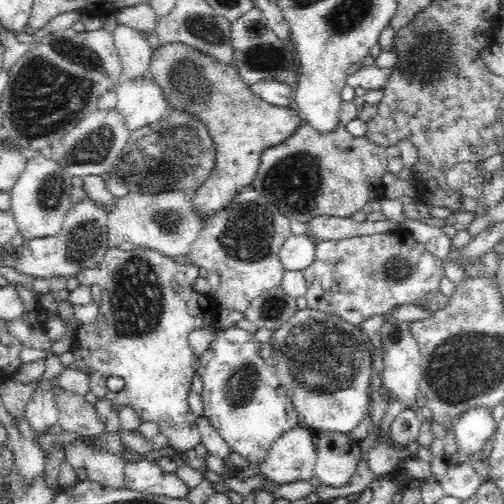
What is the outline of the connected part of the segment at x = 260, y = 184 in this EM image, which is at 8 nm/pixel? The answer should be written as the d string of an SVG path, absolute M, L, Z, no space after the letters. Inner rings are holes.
M302 118L300 126L289 139L262 153L253 187L292 222L308 223L316 216L351 217L382 193L382 177L389 172L388 159L386 147L369 141L366 136L356 138L350 135L344 124L336 127L334 132L322 135Z

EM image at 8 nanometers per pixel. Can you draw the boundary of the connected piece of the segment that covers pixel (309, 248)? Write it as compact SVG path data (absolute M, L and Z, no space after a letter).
M292 236L280 250L280 261L285 271L304 271L316 257L316 242L310 237Z

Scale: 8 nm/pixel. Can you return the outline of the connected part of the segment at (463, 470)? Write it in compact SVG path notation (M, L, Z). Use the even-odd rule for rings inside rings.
M467 462L450 465L448 472L440 480L445 496L459 498L462 502L476 494L483 482L472 464L469 465Z

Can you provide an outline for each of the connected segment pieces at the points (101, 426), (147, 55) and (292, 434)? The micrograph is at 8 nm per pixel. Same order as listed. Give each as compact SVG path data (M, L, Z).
M60 386L54 391L56 407L59 412L59 425L66 432L72 432L82 438L106 434L106 424L98 416L96 407L85 401L82 394L64 391Z
M116 21L111 30L122 63L123 79L148 77L153 50L147 34Z
M300 424L298 427L291 428L276 439L274 446L268 450L268 457L264 463L259 466L250 465L247 468L239 469L236 476L248 478L262 472L270 480L284 484L294 482L295 480L308 480L315 482L315 463L317 460L317 450L314 442L314 431L305 425Z

